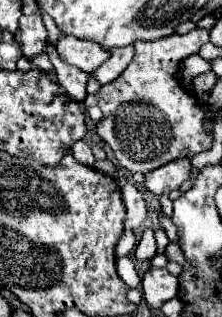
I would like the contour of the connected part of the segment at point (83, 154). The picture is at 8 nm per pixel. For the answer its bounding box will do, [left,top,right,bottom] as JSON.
[71,141,95,167]

